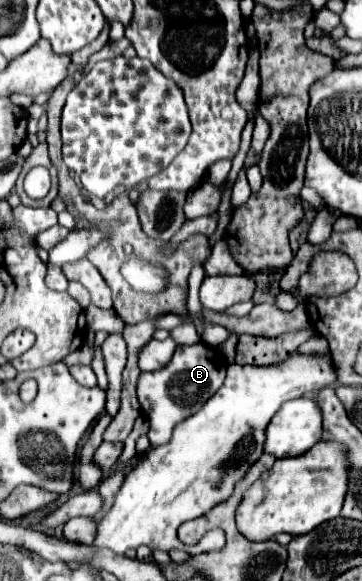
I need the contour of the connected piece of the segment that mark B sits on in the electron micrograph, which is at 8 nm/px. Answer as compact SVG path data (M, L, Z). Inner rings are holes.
M194 343L194 345L180 345L176 347L170 363L158 371L140 373L136 383L138 401L142 407L142 413L146 415L150 423L148 439L152 447L164 445L170 441L172 427L180 421L194 415L222 385L226 375L226 361L224 357L206 343Z

